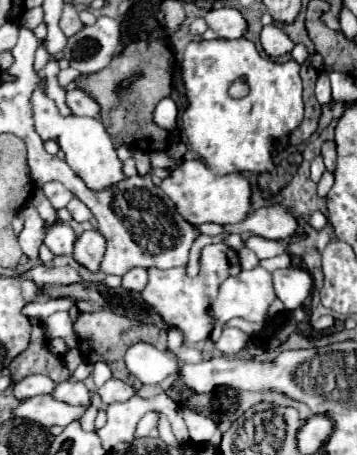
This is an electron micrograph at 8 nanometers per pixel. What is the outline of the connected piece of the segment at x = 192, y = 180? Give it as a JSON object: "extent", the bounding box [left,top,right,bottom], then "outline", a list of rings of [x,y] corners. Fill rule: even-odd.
{"extent":[161,160,251,226],"outline":[[[201,160],[181,162],[169,178],[161,182],[161,190],[175,202],[177,212],[193,226],[215,222],[215,224],[237,224],[247,218],[251,210],[251,184],[243,174],[215,176]]]}

